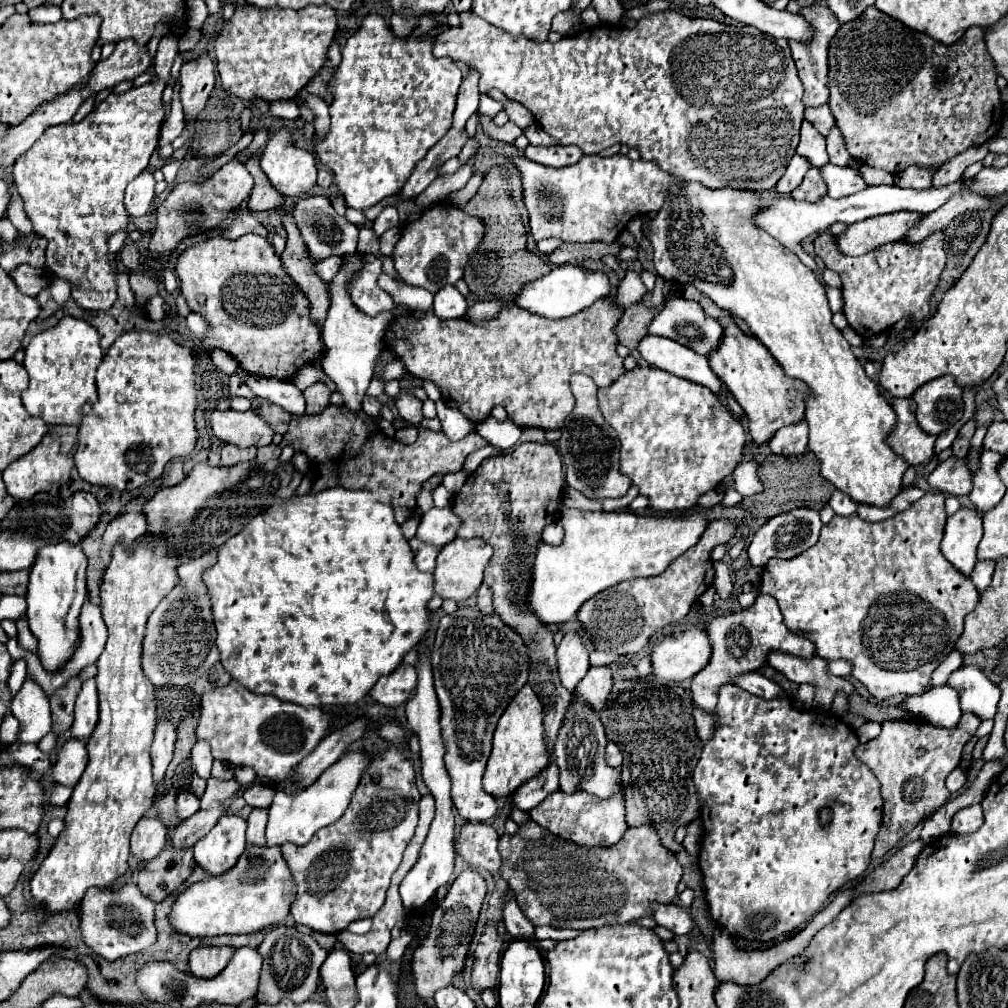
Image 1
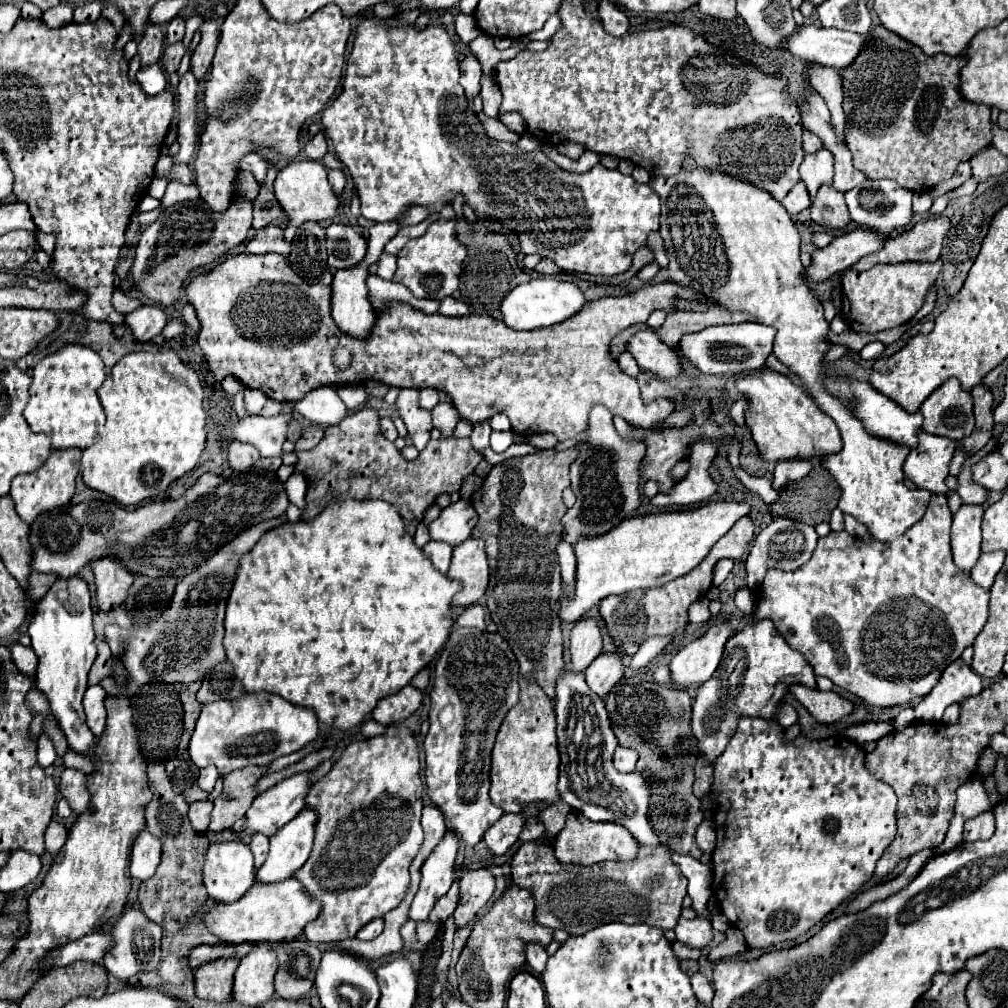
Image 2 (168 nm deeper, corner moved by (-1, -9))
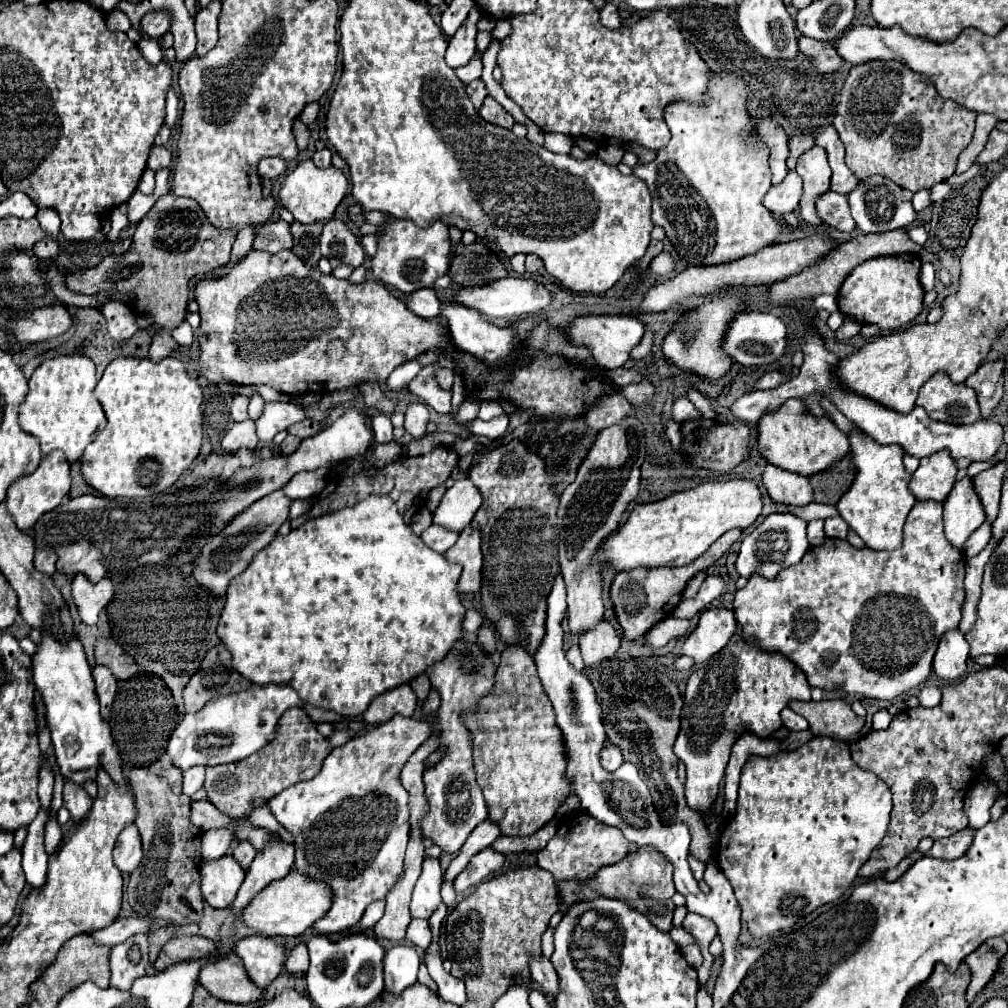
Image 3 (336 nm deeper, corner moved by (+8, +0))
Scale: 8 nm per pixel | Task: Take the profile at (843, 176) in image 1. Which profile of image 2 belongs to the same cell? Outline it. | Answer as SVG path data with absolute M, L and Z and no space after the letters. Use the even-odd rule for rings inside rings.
M867 180L865 184L847 190L843 196L845 196L845 204L849 208L851 220L855 220L857 224L867 224L871 230L875 230L879 234L889 236L889 234L901 230L901 226L911 222L911 216L913 216L913 210L911 210L913 192L899 186L897 182L891 182L891 180L875 180L875 182Z

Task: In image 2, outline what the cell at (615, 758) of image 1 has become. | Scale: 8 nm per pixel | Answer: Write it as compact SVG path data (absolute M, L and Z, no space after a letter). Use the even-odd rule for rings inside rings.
M617 748L615 756L613 756L613 764L619 772L633 772L635 770L635 762L637 762L639 754L635 750L627 750L627 748Z

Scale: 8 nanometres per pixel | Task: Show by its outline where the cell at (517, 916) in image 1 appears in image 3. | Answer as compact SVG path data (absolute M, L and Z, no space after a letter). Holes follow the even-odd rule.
M546 957L532 959L530 961L530 973L532 973L534 983L542 989L542 993L546 993L550 997L558 995L558 975L554 973L550 959L546 959Z

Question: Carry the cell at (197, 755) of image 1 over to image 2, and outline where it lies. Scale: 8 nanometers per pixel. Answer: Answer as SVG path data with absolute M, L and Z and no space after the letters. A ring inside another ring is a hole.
M205 766L205 768L201 768L201 770L199 770L199 786L201 786L205 792L211 792L217 776L219 776L219 772L217 772L215 766Z

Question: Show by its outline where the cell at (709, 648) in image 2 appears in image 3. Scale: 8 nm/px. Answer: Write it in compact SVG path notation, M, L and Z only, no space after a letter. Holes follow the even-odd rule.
M710 607L700 615L700 623L684 641L682 653L696 663L704 663L718 651L722 651L736 631L736 617L732 609Z

